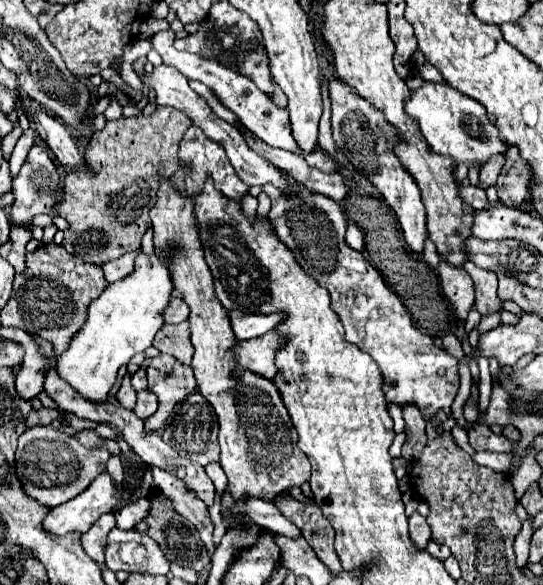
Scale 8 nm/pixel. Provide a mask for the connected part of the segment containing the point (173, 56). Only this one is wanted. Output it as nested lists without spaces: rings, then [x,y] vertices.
[[[164,30],[164,32],[158,32],[154,38],[152,38],[152,46],[154,50],[162,56],[164,64],[168,66],[174,66],[176,70],[180,70],[188,80],[198,80],[198,82],[204,82],[212,92],[216,92],[218,100],[230,108],[238,118],[240,122],[260,140],[264,140],[268,146],[274,146],[274,148],[282,148],[282,150],[290,150],[290,152],[296,152],[296,154],[302,154],[300,148],[296,146],[294,138],[292,138],[292,132],[290,132],[290,120],[288,120],[288,112],[278,108],[272,100],[268,100],[266,94],[262,94],[256,84],[252,84],[252,80],[248,80],[246,76],[234,72],[232,68],[226,68],[214,60],[200,60],[198,54],[190,54],[190,52],[178,52],[174,48],[174,32],[172,30]]]

